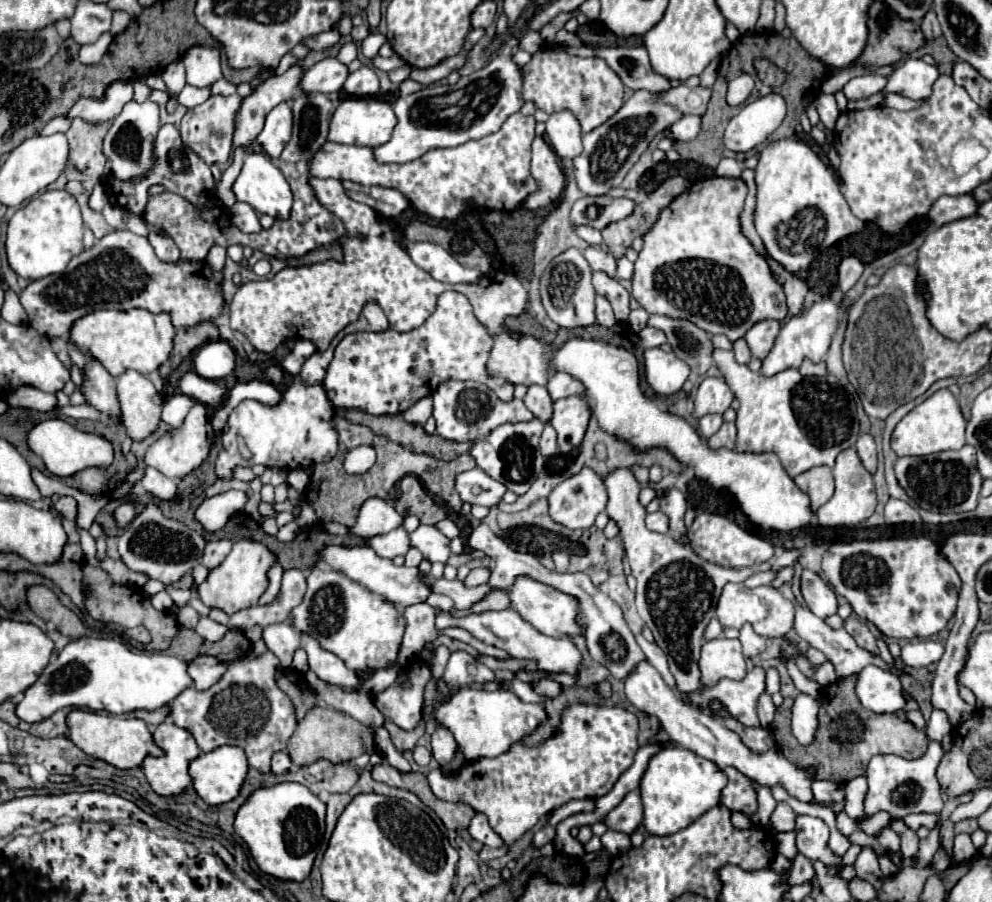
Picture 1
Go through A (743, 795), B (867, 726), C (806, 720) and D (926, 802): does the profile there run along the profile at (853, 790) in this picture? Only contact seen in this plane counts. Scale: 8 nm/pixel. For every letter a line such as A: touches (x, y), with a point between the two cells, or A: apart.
A: apart
B: touches (854, 778)
C: apart
D: touches (865, 795)

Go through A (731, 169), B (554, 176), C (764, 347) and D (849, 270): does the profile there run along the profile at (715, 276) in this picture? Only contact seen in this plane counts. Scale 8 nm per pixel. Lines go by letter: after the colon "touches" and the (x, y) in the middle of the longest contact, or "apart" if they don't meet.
A: touches (727, 177)
B: apart
C: touches (761, 321)
D: apart

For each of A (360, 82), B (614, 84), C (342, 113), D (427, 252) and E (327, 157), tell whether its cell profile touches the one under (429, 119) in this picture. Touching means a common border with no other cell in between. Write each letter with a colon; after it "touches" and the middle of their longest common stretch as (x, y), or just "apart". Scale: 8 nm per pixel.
A: apart
B: touches (521, 84)
C: touches (392, 130)
D: apart
E: touches (441, 147)

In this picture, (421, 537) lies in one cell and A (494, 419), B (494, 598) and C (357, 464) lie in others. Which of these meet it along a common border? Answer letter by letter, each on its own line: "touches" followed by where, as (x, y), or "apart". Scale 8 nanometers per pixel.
A: apart
B: apart
C: apart

